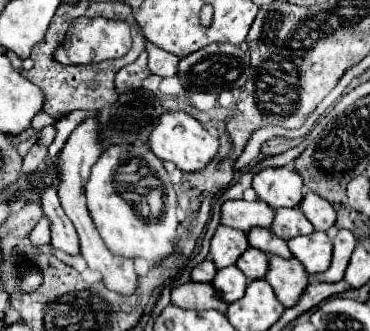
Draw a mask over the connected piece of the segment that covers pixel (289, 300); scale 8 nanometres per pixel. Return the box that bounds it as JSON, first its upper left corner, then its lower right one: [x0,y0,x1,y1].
[265,256,307,308]

